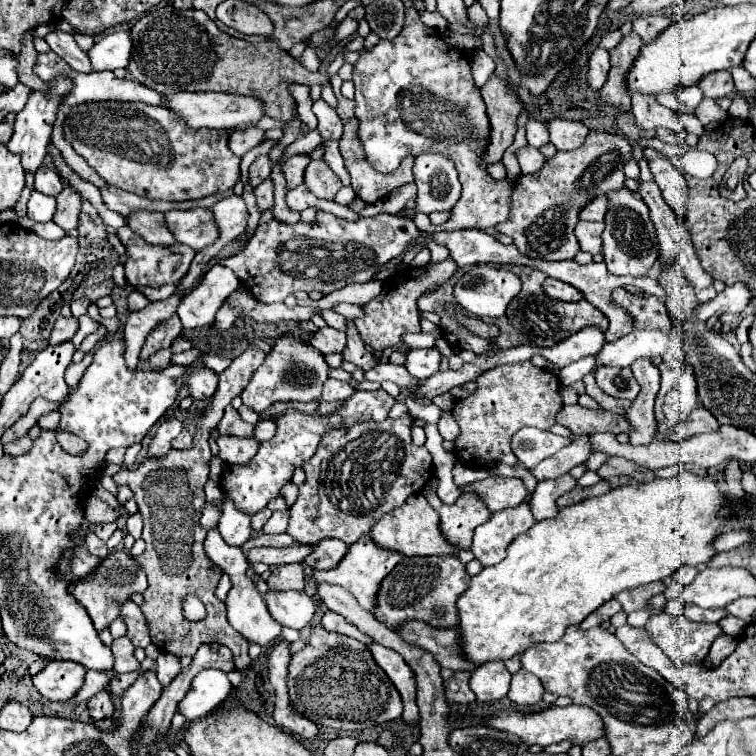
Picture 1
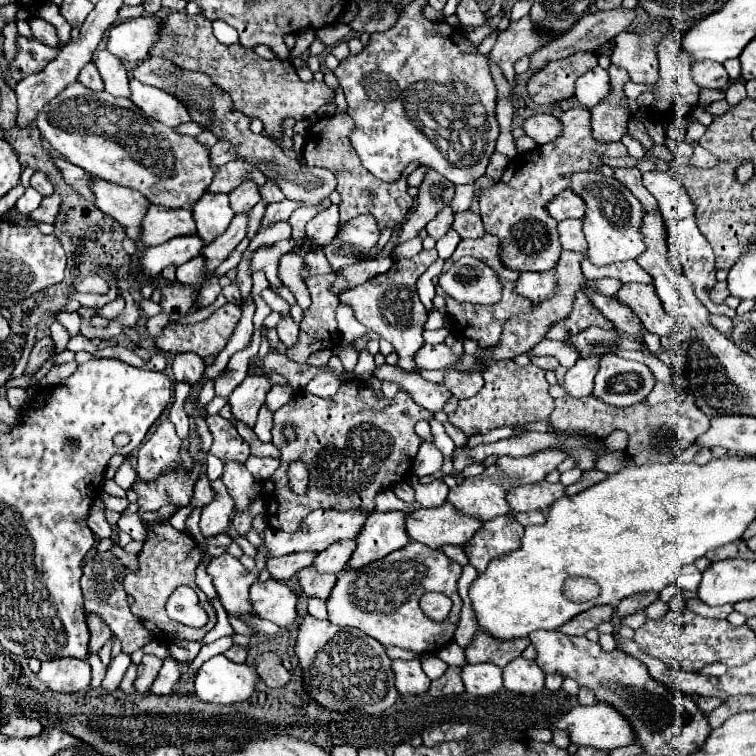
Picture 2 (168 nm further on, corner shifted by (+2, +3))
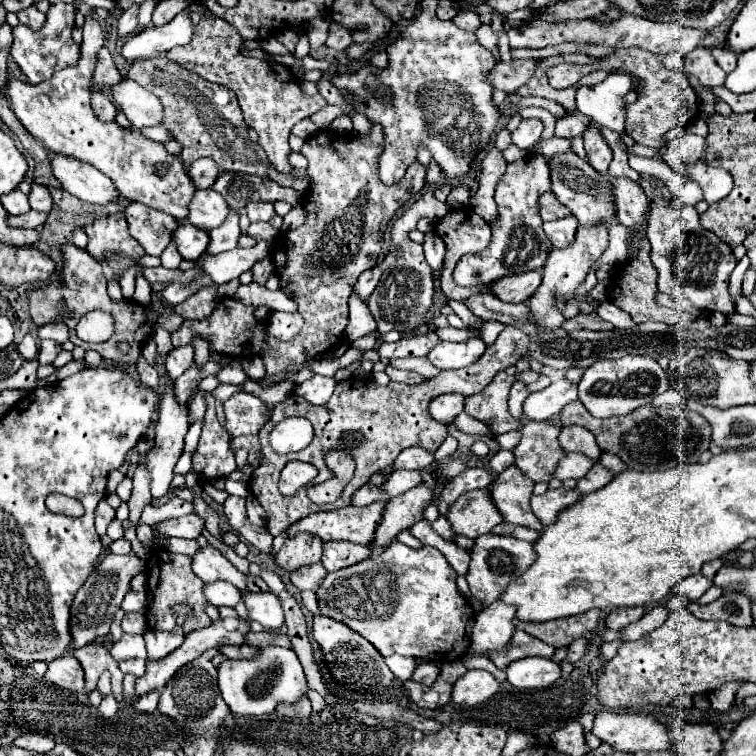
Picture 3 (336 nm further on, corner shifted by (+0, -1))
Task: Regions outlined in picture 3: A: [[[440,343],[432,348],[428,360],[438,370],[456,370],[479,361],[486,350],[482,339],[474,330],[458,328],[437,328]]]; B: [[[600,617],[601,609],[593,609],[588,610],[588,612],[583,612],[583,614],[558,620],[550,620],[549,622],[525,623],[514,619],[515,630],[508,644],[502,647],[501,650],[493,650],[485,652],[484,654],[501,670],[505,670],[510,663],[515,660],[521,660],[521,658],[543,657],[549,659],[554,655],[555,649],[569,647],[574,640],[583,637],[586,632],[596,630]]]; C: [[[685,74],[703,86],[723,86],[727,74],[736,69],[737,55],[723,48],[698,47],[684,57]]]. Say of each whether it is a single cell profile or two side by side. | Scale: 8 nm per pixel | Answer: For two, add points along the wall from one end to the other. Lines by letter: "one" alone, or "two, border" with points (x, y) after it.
A: two, border (476, 337), (463, 341), (440, 341)
B: two, border (515, 629), (523, 629), (555, 648)
C: two, border (710, 49), (709, 52), (726, 74)

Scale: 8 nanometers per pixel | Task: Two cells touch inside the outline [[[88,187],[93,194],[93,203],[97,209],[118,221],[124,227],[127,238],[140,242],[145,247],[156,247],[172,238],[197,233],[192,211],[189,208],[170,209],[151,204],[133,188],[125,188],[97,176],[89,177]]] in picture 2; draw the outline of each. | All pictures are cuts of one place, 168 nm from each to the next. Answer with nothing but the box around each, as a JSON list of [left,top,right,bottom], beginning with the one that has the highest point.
[[88,176,148,242],[140,203,197,247]]

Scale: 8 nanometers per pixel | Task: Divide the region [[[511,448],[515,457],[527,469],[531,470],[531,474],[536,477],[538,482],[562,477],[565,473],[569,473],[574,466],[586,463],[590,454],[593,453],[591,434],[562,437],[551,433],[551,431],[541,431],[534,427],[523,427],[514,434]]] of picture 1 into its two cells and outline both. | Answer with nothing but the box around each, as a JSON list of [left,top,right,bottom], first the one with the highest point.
[[511,427,573,470],[531,434,592,482]]

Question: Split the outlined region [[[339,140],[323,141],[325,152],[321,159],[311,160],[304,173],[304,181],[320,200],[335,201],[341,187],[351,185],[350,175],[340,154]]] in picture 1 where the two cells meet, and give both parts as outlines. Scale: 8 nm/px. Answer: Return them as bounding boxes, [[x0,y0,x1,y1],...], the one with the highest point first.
[[322,139,351,186],[303,158,343,201]]

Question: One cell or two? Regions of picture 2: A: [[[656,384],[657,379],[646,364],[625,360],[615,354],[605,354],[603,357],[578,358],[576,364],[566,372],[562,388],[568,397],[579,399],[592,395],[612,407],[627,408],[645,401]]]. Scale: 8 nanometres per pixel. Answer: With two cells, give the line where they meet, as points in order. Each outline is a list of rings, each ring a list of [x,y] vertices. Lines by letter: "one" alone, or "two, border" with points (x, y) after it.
A: two, border (600, 357), (596, 373), (593, 377), (591, 394)

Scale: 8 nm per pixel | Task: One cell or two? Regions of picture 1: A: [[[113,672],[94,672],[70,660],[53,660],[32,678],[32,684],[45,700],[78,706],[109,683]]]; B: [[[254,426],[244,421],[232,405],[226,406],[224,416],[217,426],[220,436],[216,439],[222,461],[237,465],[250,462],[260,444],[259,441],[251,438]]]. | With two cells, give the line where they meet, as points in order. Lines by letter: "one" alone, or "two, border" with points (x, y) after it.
A: two, border (87, 670), (84, 673), (79, 689), (65, 702)
B: two, border (220, 434), (234, 434), (250, 438)

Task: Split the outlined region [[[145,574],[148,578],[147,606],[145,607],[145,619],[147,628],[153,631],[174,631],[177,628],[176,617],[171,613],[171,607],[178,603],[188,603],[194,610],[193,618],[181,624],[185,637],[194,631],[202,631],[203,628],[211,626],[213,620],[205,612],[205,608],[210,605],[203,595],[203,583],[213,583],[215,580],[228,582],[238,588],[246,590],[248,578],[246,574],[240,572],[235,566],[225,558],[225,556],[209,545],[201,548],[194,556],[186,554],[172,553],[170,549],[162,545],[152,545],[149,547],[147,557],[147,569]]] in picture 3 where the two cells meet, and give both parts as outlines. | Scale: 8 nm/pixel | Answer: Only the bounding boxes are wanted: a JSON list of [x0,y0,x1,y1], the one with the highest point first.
[[145,545,213,637],[191,545,248,590]]

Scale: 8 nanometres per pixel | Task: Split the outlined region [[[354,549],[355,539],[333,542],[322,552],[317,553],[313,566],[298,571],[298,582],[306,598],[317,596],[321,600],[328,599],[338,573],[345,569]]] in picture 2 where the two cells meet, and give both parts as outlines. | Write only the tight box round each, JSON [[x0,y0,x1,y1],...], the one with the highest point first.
[[313,539,356,575],[297,566,337,601]]

